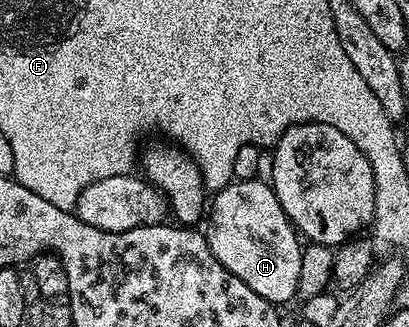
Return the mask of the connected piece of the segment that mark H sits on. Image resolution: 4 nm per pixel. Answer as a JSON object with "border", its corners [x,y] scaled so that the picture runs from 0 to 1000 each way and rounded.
{"border":[[[636,544],[570,550],[543,584],[526,590],[516,602],[513,645],[504,661],[504,719],[523,789],[533,789],[553,829],[572,838],[572,850],[592,850],[592,862],[601,862],[621,899],[641,899],[641,911],[660,927],[692,936],[711,905],[726,902],[729,838],[738,826],[738,734],[704,676],[689,630],[675,618],[675,584],[663,560],[645,554],[643,563],[641,554]]]}

